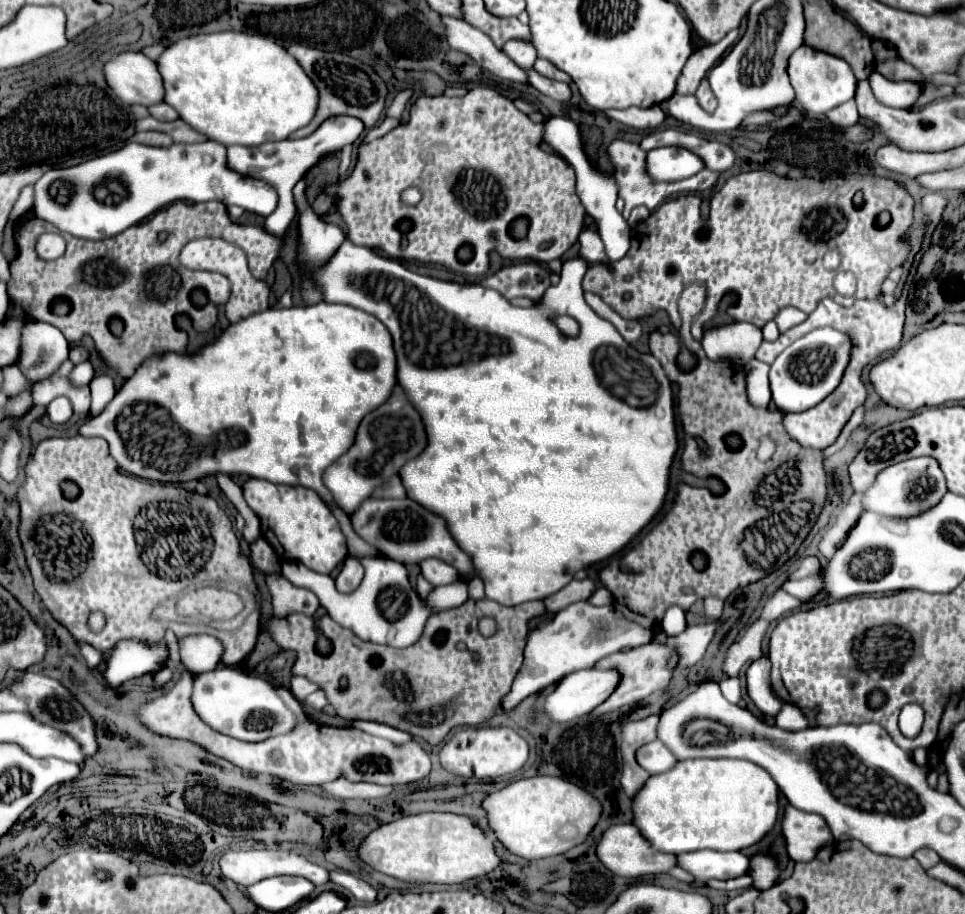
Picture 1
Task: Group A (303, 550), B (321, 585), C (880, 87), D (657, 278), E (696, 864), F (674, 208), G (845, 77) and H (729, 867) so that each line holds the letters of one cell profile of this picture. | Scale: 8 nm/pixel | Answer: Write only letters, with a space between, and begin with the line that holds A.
A
B
C
D F
E H
G

